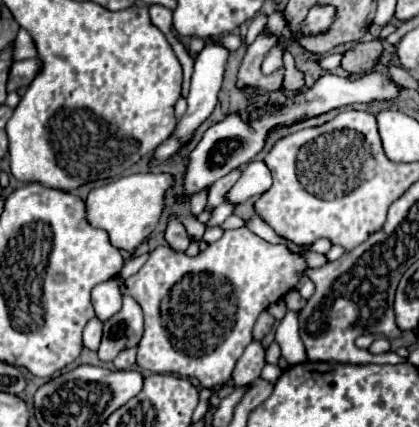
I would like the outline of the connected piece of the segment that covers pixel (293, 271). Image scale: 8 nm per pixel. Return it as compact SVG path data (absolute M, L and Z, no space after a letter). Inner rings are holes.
M248 228L226 230L226 234L218 242L208 244L208 248L202 250L198 256L176 252L170 246L158 246L154 252L150 252L146 264L122 286L122 292L132 294L144 310L144 334L138 342L136 364L154 374L178 374L186 378L198 378L200 384L206 388L216 384L230 384L234 364L242 356L244 348L252 342L252 326L258 314L266 310L272 302L280 300L286 292L290 292L304 270L306 264L300 256L290 254L284 246L264 242ZM192 274L224 276L224 284L180 284L184 276Z

